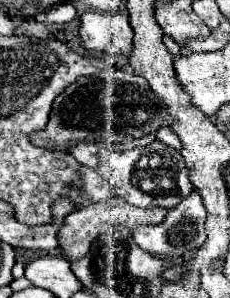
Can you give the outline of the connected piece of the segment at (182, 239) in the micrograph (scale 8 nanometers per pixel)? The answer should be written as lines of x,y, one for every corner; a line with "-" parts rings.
192,191
186,199
182,199
176,207
172,207
166,215
166,219
160,225
150,225
150,227
138,227
134,229
134,241
148,253
154,255
170,255
170,257
184,257
186,253
194,253
200,249
206,241
206,209
202,203
200,193

